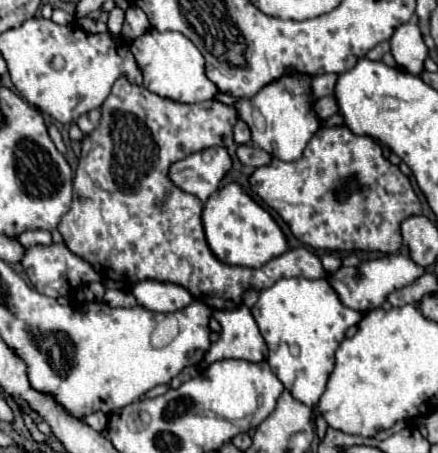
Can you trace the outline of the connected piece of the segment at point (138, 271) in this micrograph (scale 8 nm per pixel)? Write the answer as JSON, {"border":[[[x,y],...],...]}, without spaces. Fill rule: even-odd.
{"border":[[[121,76],[115,82],[109,98],[101,106],[101,124],[83,138],[81,160],[73,180],[73,204],[57,226],[65,240],[65,246],[73,254],[87,260],[103,278],[119,280],[121,284],[135,284],[149,278],[179,284],[187,288],[195,300],[207,304],[211,310],[239,308],[243,304],[245,290],[251,288],[261,292],[263,288],[273,286],[279,278],[325,278],[327,272],[321,260],[305,246],[291,248],[283,256],[269,260],[257,270],[243,266],[227,266],[219,262],[205,242],[201,224],[203,202],[197,196],[191,196],[171,184],[167,174],[173,162],[211,146],[233,146],[233,126],[237,124],[237,120],[239,114],[235,106],[223,104],[217,98],[197,104],[181,104],[161,98],[143,86],[129,84],[129,80]]]}

